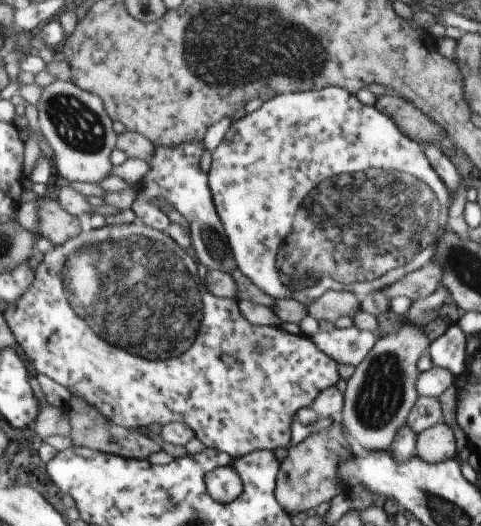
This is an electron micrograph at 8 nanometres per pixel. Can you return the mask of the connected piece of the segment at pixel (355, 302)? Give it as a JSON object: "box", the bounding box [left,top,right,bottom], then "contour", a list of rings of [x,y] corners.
{"box":[306,291,361,321],"contour":[[[325,291],[306,306],[306,311],[316,321],[336,321],[340,316],[353,318],[359,311],[361,299],[350,291]]]}

